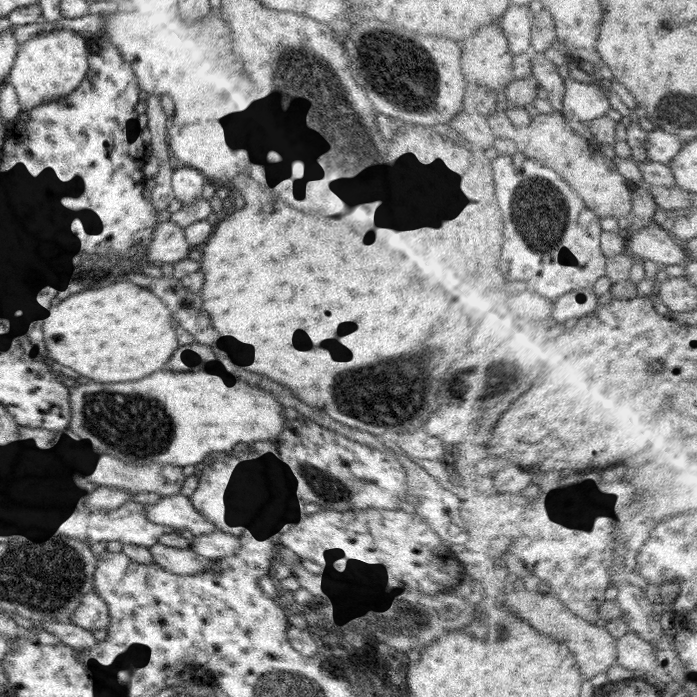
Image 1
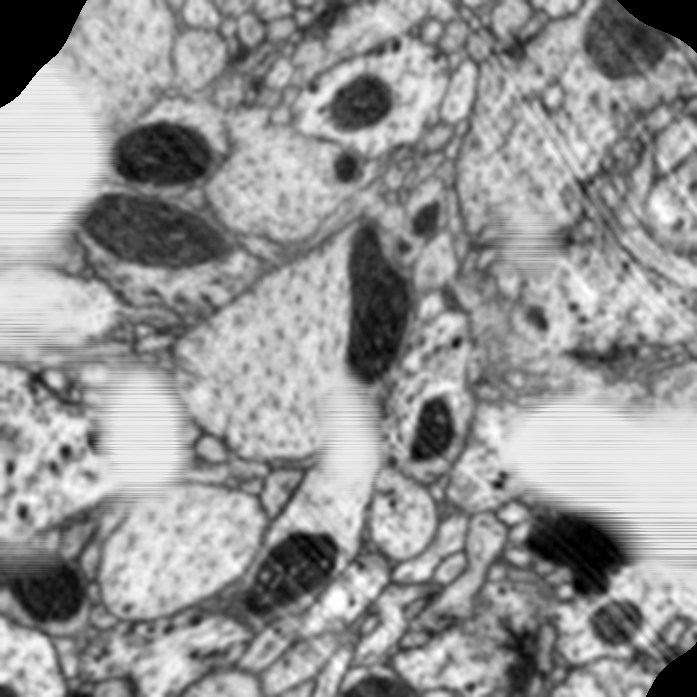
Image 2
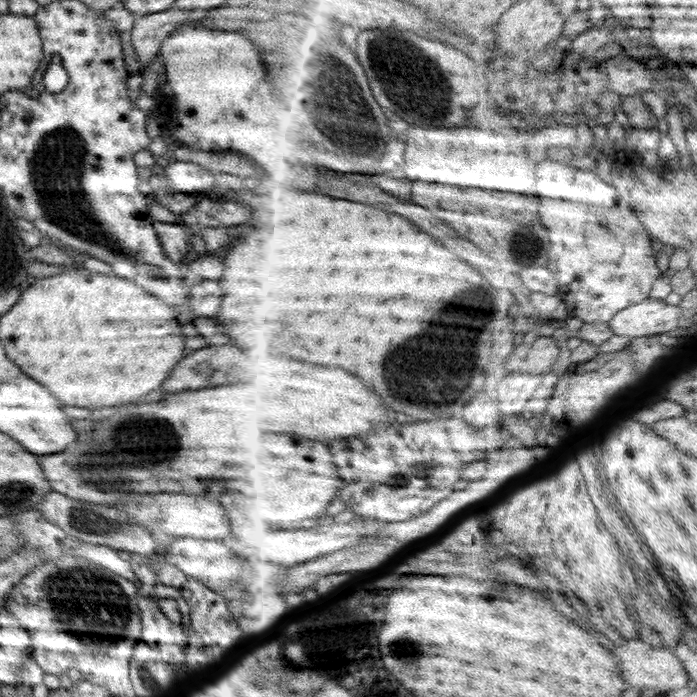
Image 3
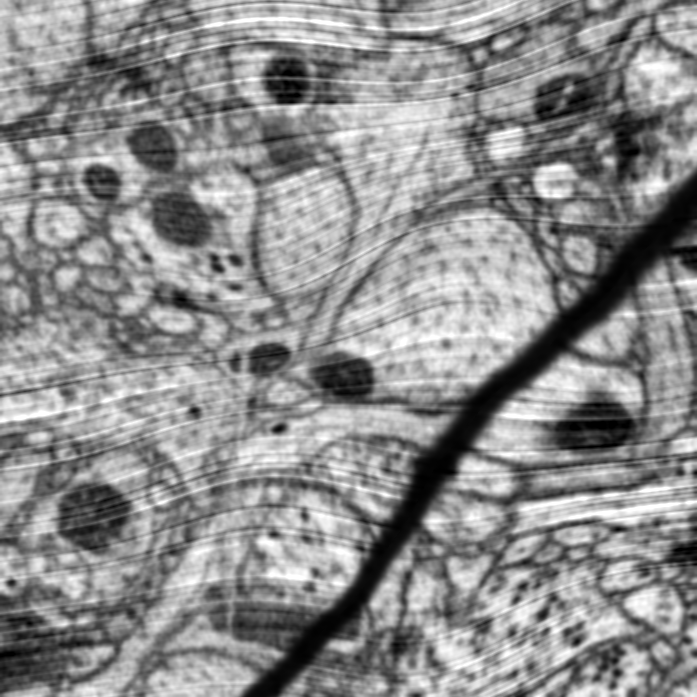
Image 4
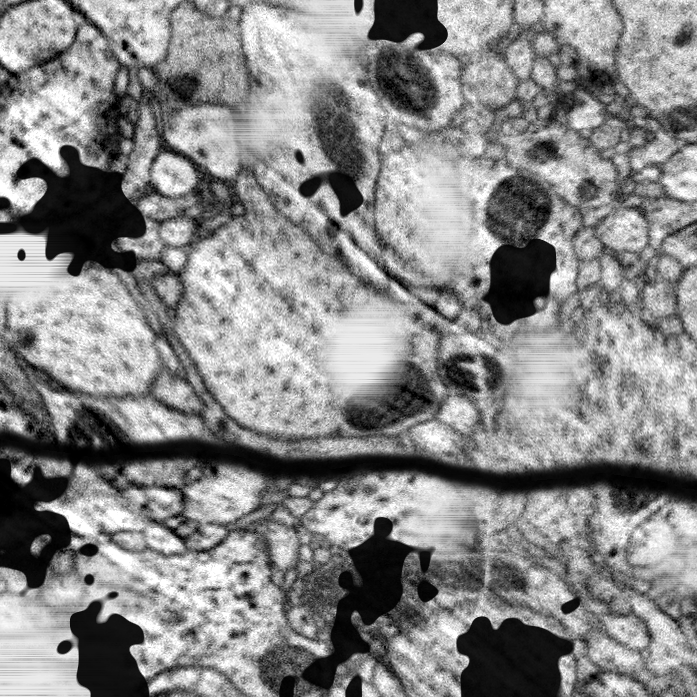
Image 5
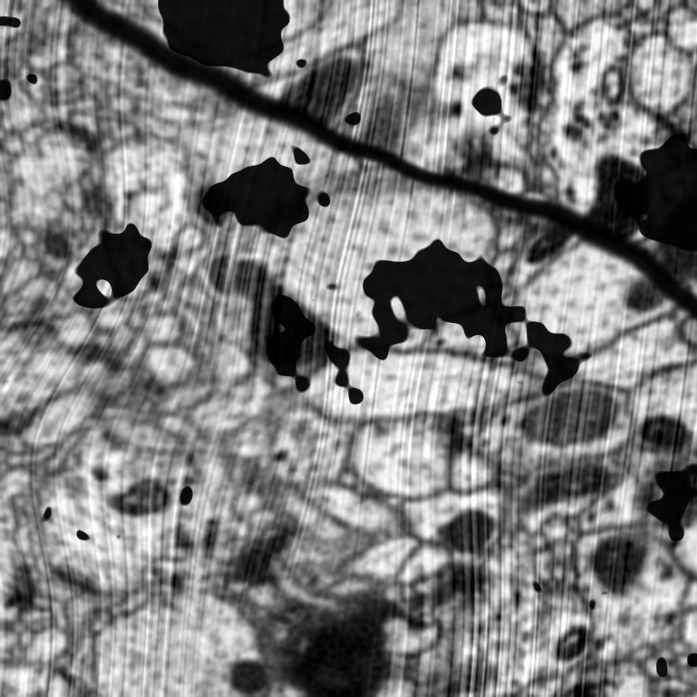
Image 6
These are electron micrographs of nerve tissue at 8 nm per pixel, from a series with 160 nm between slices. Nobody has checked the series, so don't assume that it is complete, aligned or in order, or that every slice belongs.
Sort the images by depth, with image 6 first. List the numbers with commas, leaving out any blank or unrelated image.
6, 3, 2, 1, 5, 4

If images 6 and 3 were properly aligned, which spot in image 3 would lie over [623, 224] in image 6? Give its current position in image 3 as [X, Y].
[50, 207]

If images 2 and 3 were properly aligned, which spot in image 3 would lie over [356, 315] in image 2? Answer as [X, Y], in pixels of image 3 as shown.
[417, 341]

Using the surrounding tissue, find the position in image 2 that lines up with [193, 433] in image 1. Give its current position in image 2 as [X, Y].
[337, 534]

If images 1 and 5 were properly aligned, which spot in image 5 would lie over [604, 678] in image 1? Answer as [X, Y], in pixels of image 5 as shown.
[607, 661]

